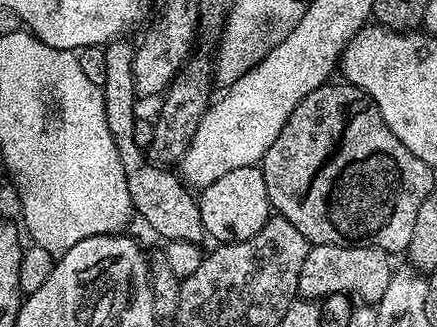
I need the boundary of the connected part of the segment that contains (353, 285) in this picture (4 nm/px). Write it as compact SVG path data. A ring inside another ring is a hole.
M312 245L305 264L301 264L298 297L303 300L320 300L330 294L356 294L363 304L378 304L389 288L393 273L392 259L387 251L375 246L316 246Z

